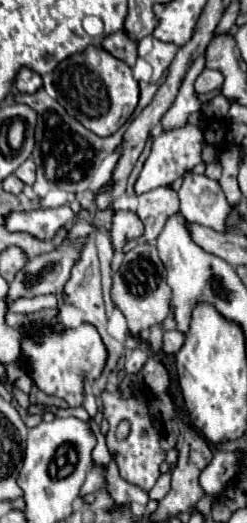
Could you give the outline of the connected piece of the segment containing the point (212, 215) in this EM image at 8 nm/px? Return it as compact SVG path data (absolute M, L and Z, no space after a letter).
M185 173L185 181L179 189L181 199L181 215L189 223L199 223L211 227L219 233L229 231L227 219L231 213L231 205L225 199L221 185L205 175Z

